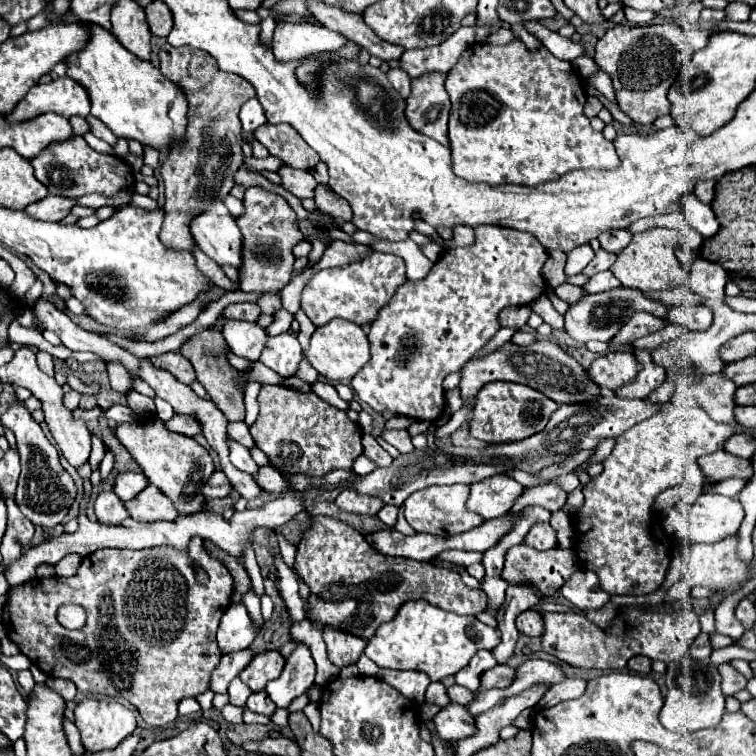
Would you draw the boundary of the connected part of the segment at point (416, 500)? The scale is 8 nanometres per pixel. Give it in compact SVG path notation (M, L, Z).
M432 485L432 487L426 487L422 491L412 493L404 501L404 517L418 533L450 537L450 535L470 531L470 529L482 525L486 519L482 515L470 513L466 509L464 503L468 499L468 493L470 493L468 485Z

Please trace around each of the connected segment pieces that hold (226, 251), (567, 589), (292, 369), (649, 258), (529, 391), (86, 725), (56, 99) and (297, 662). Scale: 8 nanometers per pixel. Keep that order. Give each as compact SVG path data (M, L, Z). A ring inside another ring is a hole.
M216 203L202 211L190 223L192 237L196 239L198 247L220 267L230 265L240 269L242 257L242 233L236 225L236 219L224 207L224 203Z
M578 569L572 573L560 591L578 609L600 609L610 599L610 595L600 589L598 575L588 569Z
M280 333L276 337L270 337L264 353L260 355L260 361L278 375L292 377L298 369L298 363L302 361L302 347L296 335Z
M655 227L648 231L642 231L642 233L636 233L632 237L630 245L618 253L618 259L612 265L612 273L618 277L618 281L624 287L636 287L636 289L644 289L644 291L674 289L674 287L686 285L688 273L675 256L676 242L677 231L674 229ZM658 253L662 253L662 255L658 255Z
M492 381L486 387L482 387L480 393L476 395L474 413L468 427L476 439L482 439L488 443L512 443L512 441L520 441L544 431L544 427L550 421L550 415L556 409L558 409L556 401L548 399L544 393L528 385Z
M82 699L74 715L84 751L90 755L120 745L136 729L134 713L118 701Z
M60 77L46 85L34 85L26 97L10 113L12 121L32 119L42 113L58 113L62 117L88 117L90 115L90 97L88 91L70 77Z
M298 643L298 647L286 659L282 675L266 685L266 693L276 703L276 707L288 707L294 697L308 691L308 687L314 683L314 675L316 663L312 653L304 643Z

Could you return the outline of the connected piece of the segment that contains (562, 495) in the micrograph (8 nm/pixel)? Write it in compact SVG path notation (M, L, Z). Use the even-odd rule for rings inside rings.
M547 483L534 487L523 493L511 508L512 513L518 513L528 505L540 505L550 511L558 511L562 509L562 505L566 503L566 491L556 485L556 483Z

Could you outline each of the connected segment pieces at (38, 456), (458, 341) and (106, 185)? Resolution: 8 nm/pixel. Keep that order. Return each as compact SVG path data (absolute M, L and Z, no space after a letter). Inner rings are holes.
M16 397L8 407L8 411L2 415L2 425L16 435L18 455L22 463L22 473L14 493L18 509L38 527L56 527L58 523L64 523L64 517L76 497L76 485L72 477L66 473L66 469L60 465L56 447L44 435L40 423L32 419L24 401Z
M480 225L480 229L474 229L474 243L468 247L454 247L454 249L444 249L442 257L432 265L432 269L428 271L428 275L420 281L412 281L408 279L404 285L400 285L392 297L392 301L388 305L384 305L376 317L376 321L370 327L368 339L370 339L370 355L372 359L352 377L352 389L358 395L360 401L364 401L366 405L370 405L374 411L382 413L382 411L392 411L394 415L404 415L416 421L438 421L440 415L444 413L444 387L442 381L446 375L460 371L460 367L476 353L480 351L484 345L488 345L488 341L496 335L496 331L500 329L498 323L498 313L506 307L512 305L530 305L532 301L536 301L540 295L544 295L546 291L546 281L542 275L542 267L548 261L548 251L540 245L540 241L536 241L536 237L532 237L532 233L520 233L516 229L500 229L498 225Z
M80 135L72 137L72 141L60 141L60 145L50 145L48 149L44 149L44 153L40 153L40 157L34 157L30 165L34 167L34 177L42 185L46 185L48 193L60 197L80 197L88 193L114 197L122 189L132 189L136 183L134 171L126 163L126 159L94 151Z

